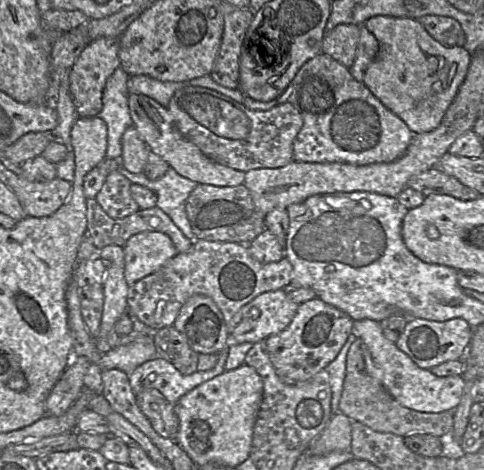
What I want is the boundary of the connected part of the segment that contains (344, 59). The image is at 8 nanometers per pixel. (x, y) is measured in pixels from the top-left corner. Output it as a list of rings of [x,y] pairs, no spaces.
[[[339,24],[327,31],[322,41],[322,53],[349,69],[356,57],[360,26],[356,24]]]

